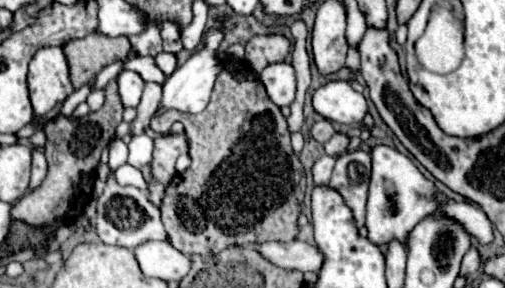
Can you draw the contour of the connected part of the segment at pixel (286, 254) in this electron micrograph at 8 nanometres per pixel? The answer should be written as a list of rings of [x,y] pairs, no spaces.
[[[301,240],[291,242],[257,242],[253,246],[265,260],[273,262],[275,266],[287,270],[301,270],[301,272],[317,272],[323,256],[315,246],[309,246]]]

